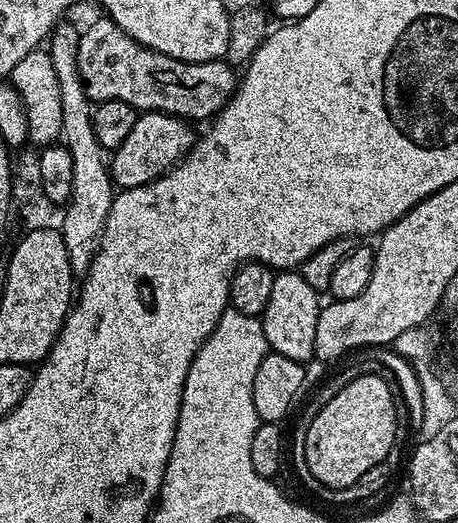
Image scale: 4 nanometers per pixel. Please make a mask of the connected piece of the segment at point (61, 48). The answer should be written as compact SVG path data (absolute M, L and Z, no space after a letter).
M62 21L53 26L47 40L47 50L51 65L55 65L55 77L59 77L59 97L63 101L63 146L71 153L75 165L75 185L71 185L71 197L64 204L65 216L59 222L59 230L67 245L67 257L74 272L84 273L89 270L89 263L101 238L101 230L107 221L107 213L113 204L115 184L107 166L107 155L99 145L93 132L94 104L87 97L81 74L77 68L77 50L81 40L81 31L73 23Z

